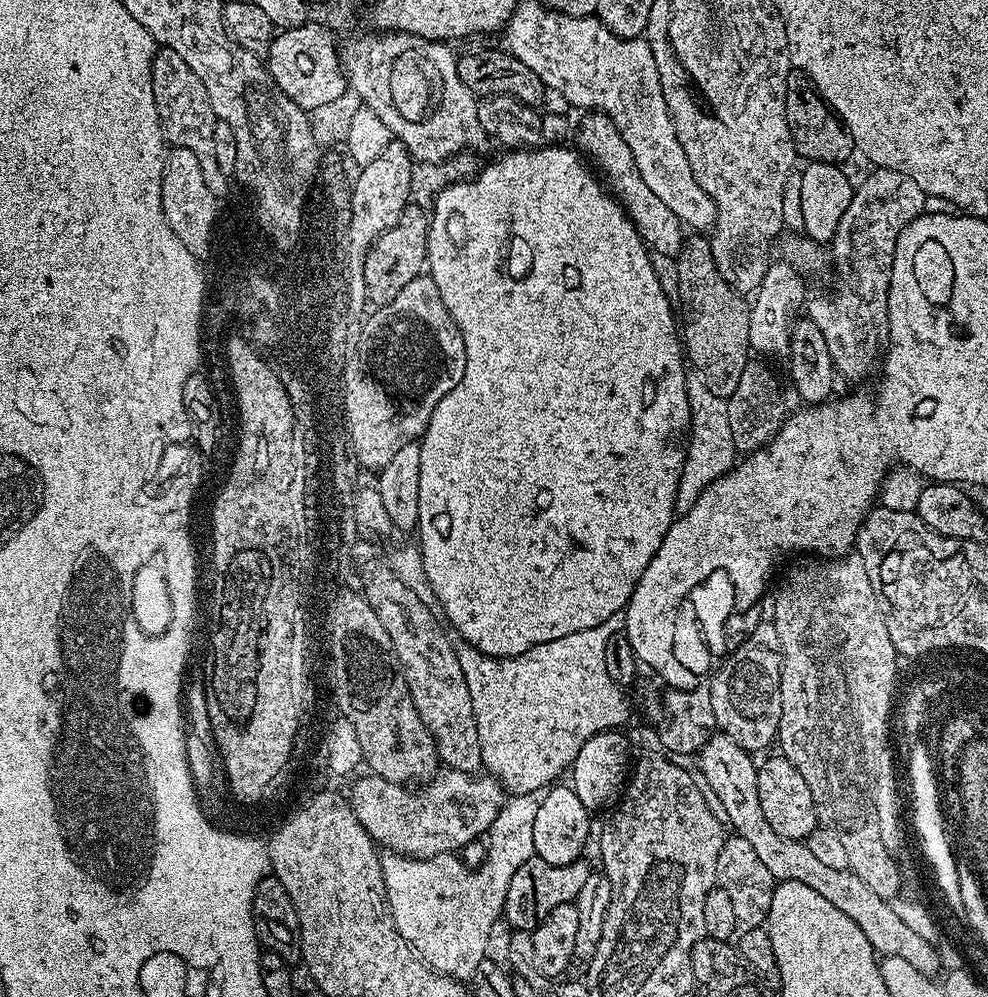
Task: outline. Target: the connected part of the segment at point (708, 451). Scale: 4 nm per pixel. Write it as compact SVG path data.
M689 371L687 378L686 390L690 402L692 427L686 437L684 465L680 468L680 481L676 491L677 513L691 510L694 502L698 502L698 498L706 490L706 486L714 483L719 476L726 475L738 460L738 453L734 446L734 434L730 434L727 399L723 396L716 396L699 372Z

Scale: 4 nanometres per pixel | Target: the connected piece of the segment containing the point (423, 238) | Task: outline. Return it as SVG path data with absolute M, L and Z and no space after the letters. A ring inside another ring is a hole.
M409 202L398 224L385 232L369 249L365 258L364 280L368 290L367 299L371 305L375 307L388 305L407 283L423 273L427 265L429 223L427 209Z

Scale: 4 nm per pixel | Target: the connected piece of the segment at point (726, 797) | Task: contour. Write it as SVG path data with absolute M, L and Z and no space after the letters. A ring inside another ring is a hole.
M712 734L704 747L698 753L700 759L699 775L704 775L703 783L712 791L724 807L723 815L727 823L732 823L731 831L737 836L746 838L750 846L758 854L758 859L766 865L766 870L777 882L789 880L790 882L802 882L802 886L810 886L810 890L818 890L826 902L838 906L862 934L866 934L866 942L881 957L898 955L910 962L911 966L920 970L928 977L935 977L940 968L940 956L936 953L936 944L931 940L922 938L915 930L910 930L902 918L898 918L895 907L885 897L874 894L862 878L858 878L848 870L834 870L825 866L814 858L814 853L808 849L807 843L802 840L787 840L782 834L774 834L770 822L762 814L762 805L758 802L758 764L753 753L746 751L738 742L723 734Z

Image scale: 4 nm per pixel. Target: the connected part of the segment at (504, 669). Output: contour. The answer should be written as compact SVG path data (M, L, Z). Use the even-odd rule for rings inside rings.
M617 614L590 630L578 630L574 634L566 634L566 638L554 638L554 642L542 642L517 656L487 656L469 644L463 642L456 644L458 666L462 666L462 674L466 677L466 686L470 689L470 702L474 706L474 722L478 724L478 746L482 746L482 765L500 781L505 793L517 796L547 789L549 785L559 779L558 776L563 772L565 775L571 769L578 750L582 750L582 746L588 739L597 736L599 732L623 729L629 723L628 700L624 697L627 696L625 689L619 688L614 682L614 678L610 678L610 673L606 671L606 642L610 637L617 635L625 627L625 624L623 615Z

